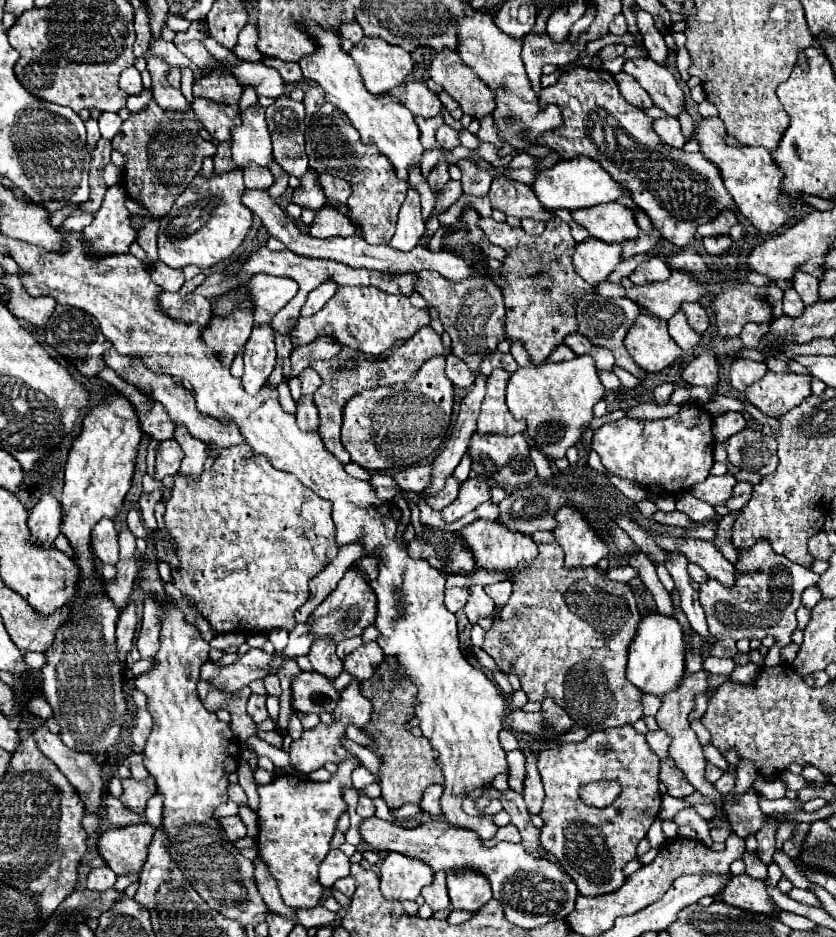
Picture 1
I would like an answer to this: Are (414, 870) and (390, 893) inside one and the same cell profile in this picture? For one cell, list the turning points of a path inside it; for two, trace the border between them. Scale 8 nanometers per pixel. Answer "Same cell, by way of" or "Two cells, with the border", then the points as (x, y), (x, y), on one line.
Same cell, by way of (404, 884)

